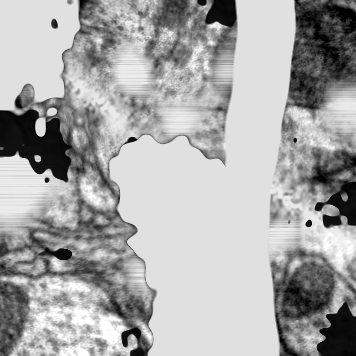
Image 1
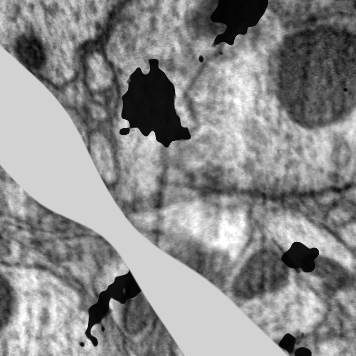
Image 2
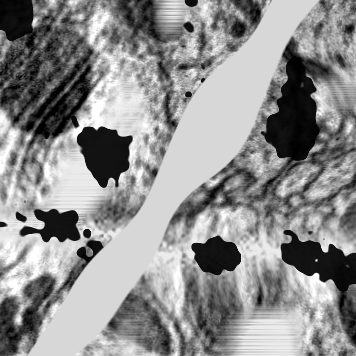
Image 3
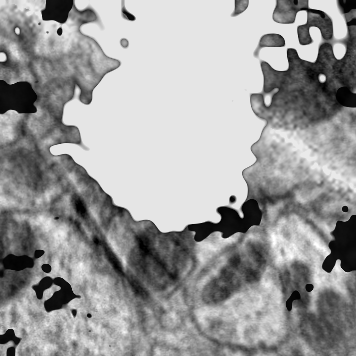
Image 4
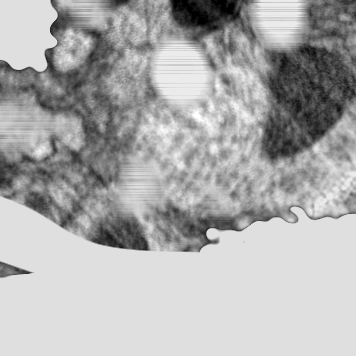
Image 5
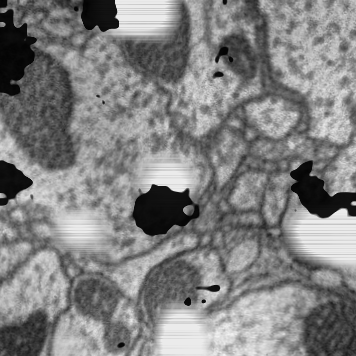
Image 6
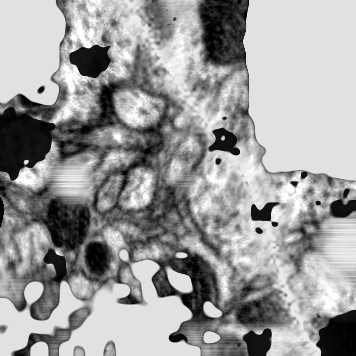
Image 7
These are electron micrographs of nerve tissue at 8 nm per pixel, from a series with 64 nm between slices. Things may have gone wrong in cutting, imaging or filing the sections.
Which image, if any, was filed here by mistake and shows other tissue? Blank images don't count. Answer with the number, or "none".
none

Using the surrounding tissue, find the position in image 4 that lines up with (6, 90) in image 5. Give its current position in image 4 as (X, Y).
(46, 81)

